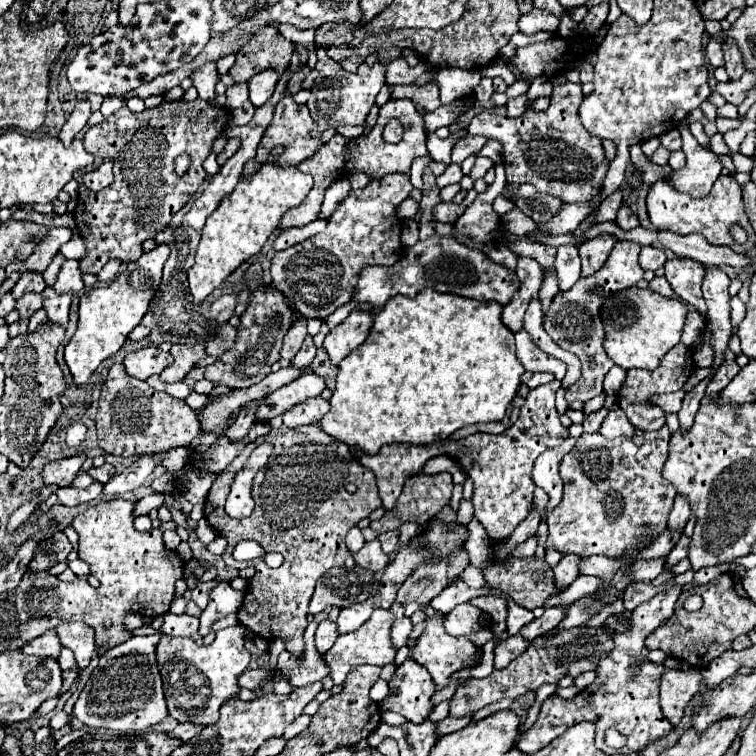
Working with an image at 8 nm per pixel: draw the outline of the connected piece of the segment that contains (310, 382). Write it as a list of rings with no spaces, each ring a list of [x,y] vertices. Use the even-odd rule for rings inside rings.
[[[303,373],[299,379],[291,381],[289,385],[283,385],[281,389],[273,391],[263,399],[261,409],[257,409],[257,419],[259,421],[269,421],[277,415],[283,415],[291,407],[321,395],[325,389],[325,381],[313,373]]]

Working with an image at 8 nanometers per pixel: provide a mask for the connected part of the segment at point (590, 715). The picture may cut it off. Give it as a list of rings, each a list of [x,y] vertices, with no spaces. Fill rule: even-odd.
[[[673,585],[673,587],[657,593],[651,601],[641,603],[629,617],[629,631],[613,635],[615,647],[607,653],[605,659],[599,661],[595,681],[589,687],[585,687],[583,691],[579,691],[577,697],[573,697],[573,699],[559,699],[557,695],[549,695],[541,705],[537,721],[533,723],[531,729],[521,733],[515,747],[521,753],[529,753],[529,755],[537,753],[543,747],[547,747],[555,737],[563,735],[569,727],[573,727],[575,723],[581,723],[581,721],[591,721],[597,725],[595,743],[607,755],[639,753],[649,743],[665,737],[673,729],[673,725],[661,713],[661,705],[659,705],[659,683],[661,683],[661,673],[665,673],[665,667],[653,663],[647,657],[649,649],[645,647],[645,637],[649,637],[649,633],[653,633],[663,621],[673,617],[675,601],[679,595],[681,595],[681,587]],[[607,727],[615,727],[621,735],[627,737],[627,745],[623,749],[609,749],[605,745]]]

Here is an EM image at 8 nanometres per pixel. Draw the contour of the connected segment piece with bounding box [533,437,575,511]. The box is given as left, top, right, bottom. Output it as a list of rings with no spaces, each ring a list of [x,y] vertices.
[[[565,439],[559,447],[549,449],[541,457],[537,457],[535,467],[533,467],[533,483],[541,487],[543,491],[549,493],[551,501],[547,505],[547,511],[551,511],[557,503],[561,502],[563,497],[563,481],[559,477],[559,465],[561,459],[575,447],[575,439]]]

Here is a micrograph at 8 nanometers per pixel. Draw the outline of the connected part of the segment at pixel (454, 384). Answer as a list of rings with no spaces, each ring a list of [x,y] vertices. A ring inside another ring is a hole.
[[[423,289],[417,297],[409,299],[403,295],[397,295],[393,299],[387,301],[385,309],[381,313],[375,315],[375,323],[371,325],[371,333],[367,337],[367,341],[353,351],[347,359],[343,359],[339,363],[339,373],[337,373],[337,387],[333,391],[331,397],[331,411],[321,419],[321,427],[327,435],[331,435],[333,439],[349,445],[349,447],[357,447],[367,455],[375,455],[379,453],[379,449],[383,445],[389,443],[411,443],[411,445],[425,445],[425,443],[433,443],[433,441],[443,441],[449,435],[453,435],[457,429],[471,425],[471,423],[489,423],[489,421],[501,421],[505,417],[507,405],[513,401],[513,397],[517,395],[517,389],[521,385],[521,375],[525,373],[525,367],[521,365],[521,361],[515,355],[515,341],[513,341],[513,333],[501,323],[501,305],[495,301],[483,303],[477,299],[465,299],[459,295],[445,295],[445,293],[437,293],[435,289]]]

